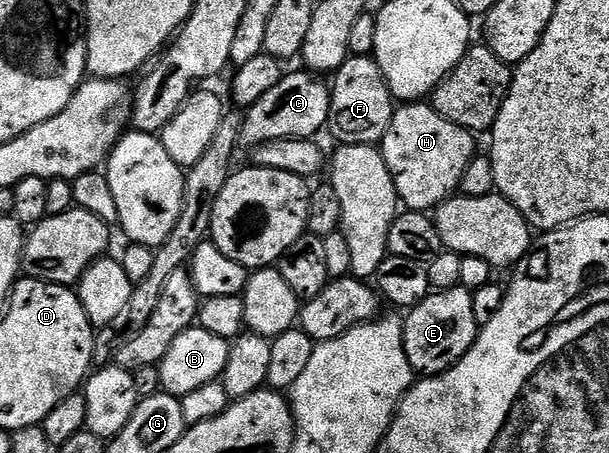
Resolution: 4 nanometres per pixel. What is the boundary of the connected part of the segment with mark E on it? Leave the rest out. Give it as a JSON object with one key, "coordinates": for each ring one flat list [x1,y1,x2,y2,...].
{"coordinates":[[463,285,456,286,450,290,438,290,431,292,419,305,412,307,408,311,409,315,404,315,403,344,407,352,407,360,411,368,421,376,439,376,444,370,452,370,455,363,468,354,469,349,477,343,479,327,475,320,475,308,473,304,473,291]]}

